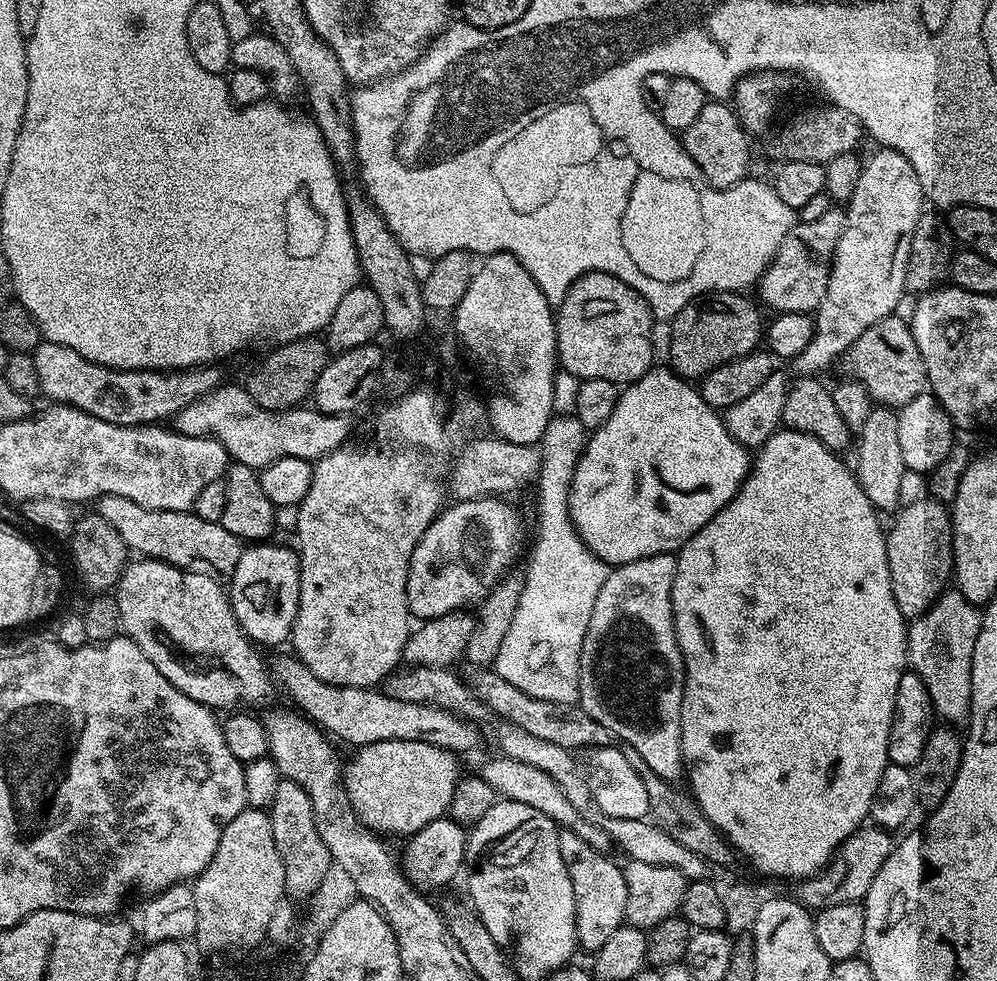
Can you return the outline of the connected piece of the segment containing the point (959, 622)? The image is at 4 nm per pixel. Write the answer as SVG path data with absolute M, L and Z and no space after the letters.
M955 590L945 591L931 610L909 623L908 666L919 674L931 696L935 715L952 726L963 725L972 709L972 666L974 644L981 630L979 607Z

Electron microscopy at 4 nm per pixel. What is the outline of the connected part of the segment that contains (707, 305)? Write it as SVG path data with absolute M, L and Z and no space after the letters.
M710 292L699 300L693 300L671 320L672 337L668 340L668 356L672 359L670 367L676 375L696 382L710 370L749 356L761 347L761 309L755 303L752 305L746 297L739 292Z

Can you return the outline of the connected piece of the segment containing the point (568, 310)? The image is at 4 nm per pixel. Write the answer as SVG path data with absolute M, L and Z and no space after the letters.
M587 272L570 286L566 298L559 301L554 312L556 322L556 358L559 367L569 372L577 380L606 378L621 386L633 384L642 374L653 367L652 324L654 317L651 308L626 282L605 272Z

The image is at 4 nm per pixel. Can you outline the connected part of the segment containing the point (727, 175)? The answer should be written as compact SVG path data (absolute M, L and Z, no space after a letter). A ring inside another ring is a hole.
M709 102L702 106L698 118L686 126L682 134L682 143L686 154L698 166L711 188L729 188L749 179L748 167L752 164L752 144L750 133L740 124L735 107L728 108L724 102ZM720 103L720 104L716 104Z

